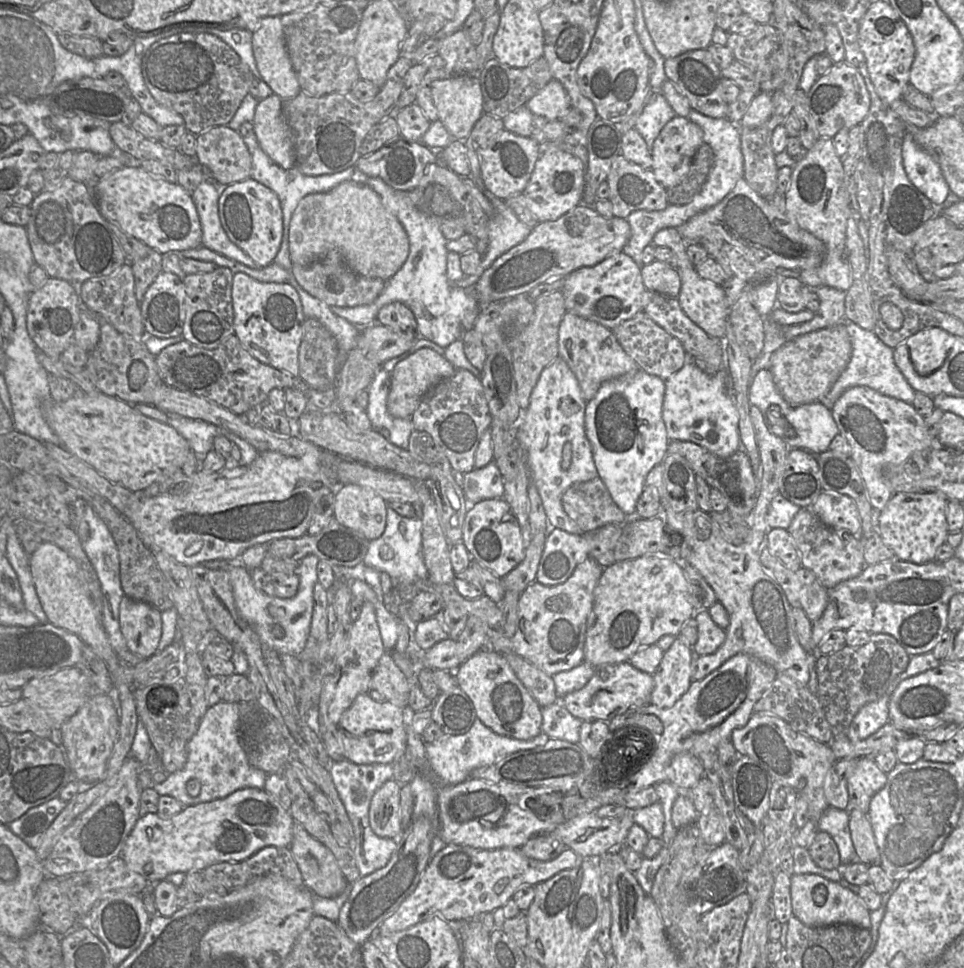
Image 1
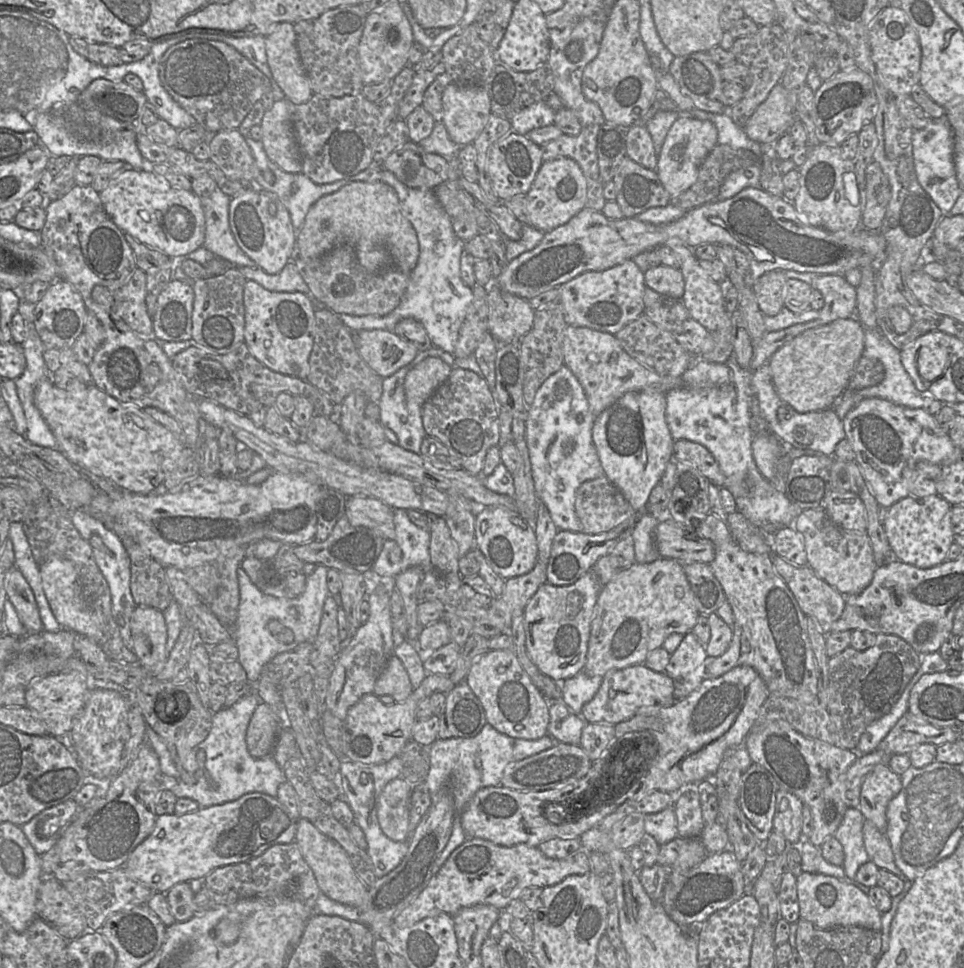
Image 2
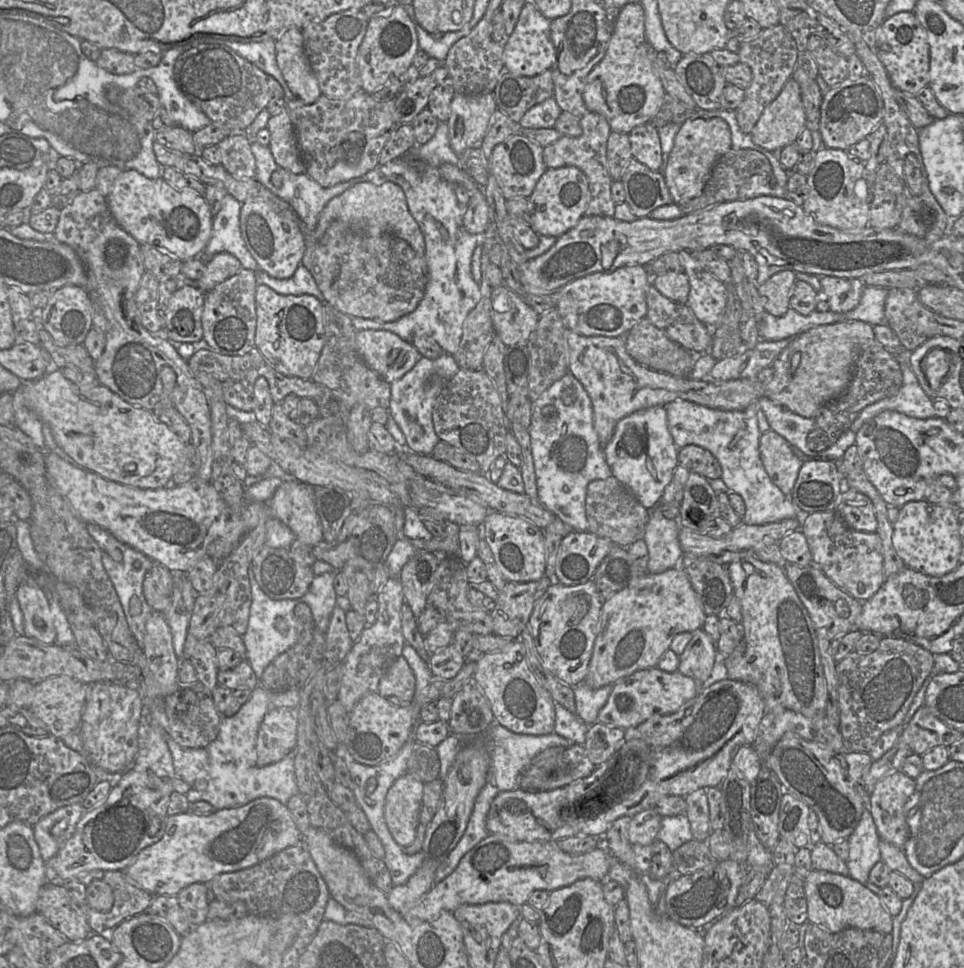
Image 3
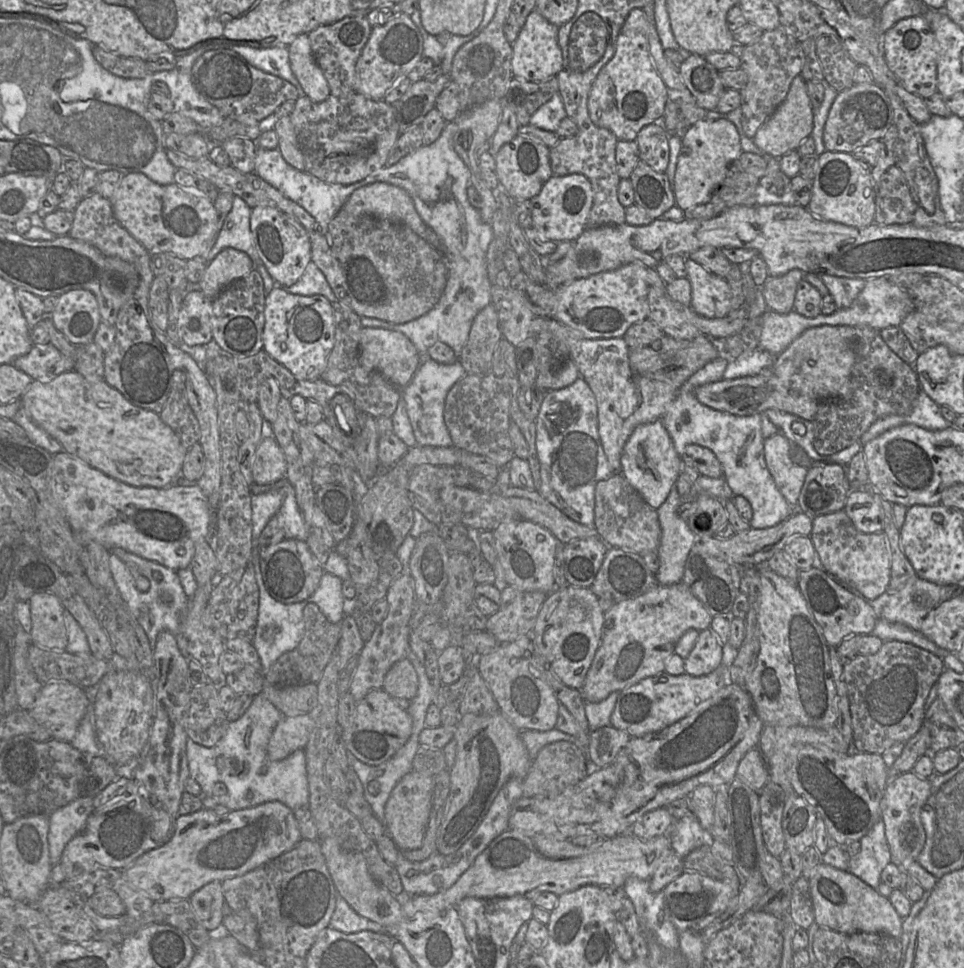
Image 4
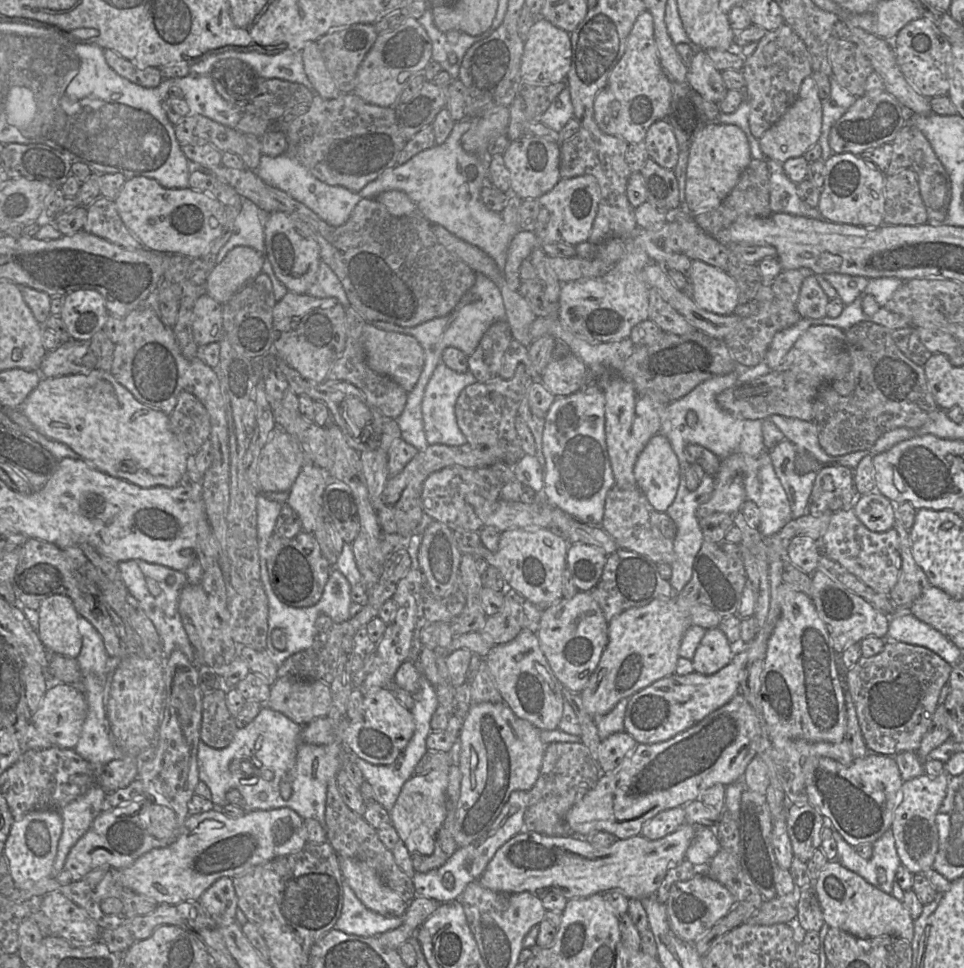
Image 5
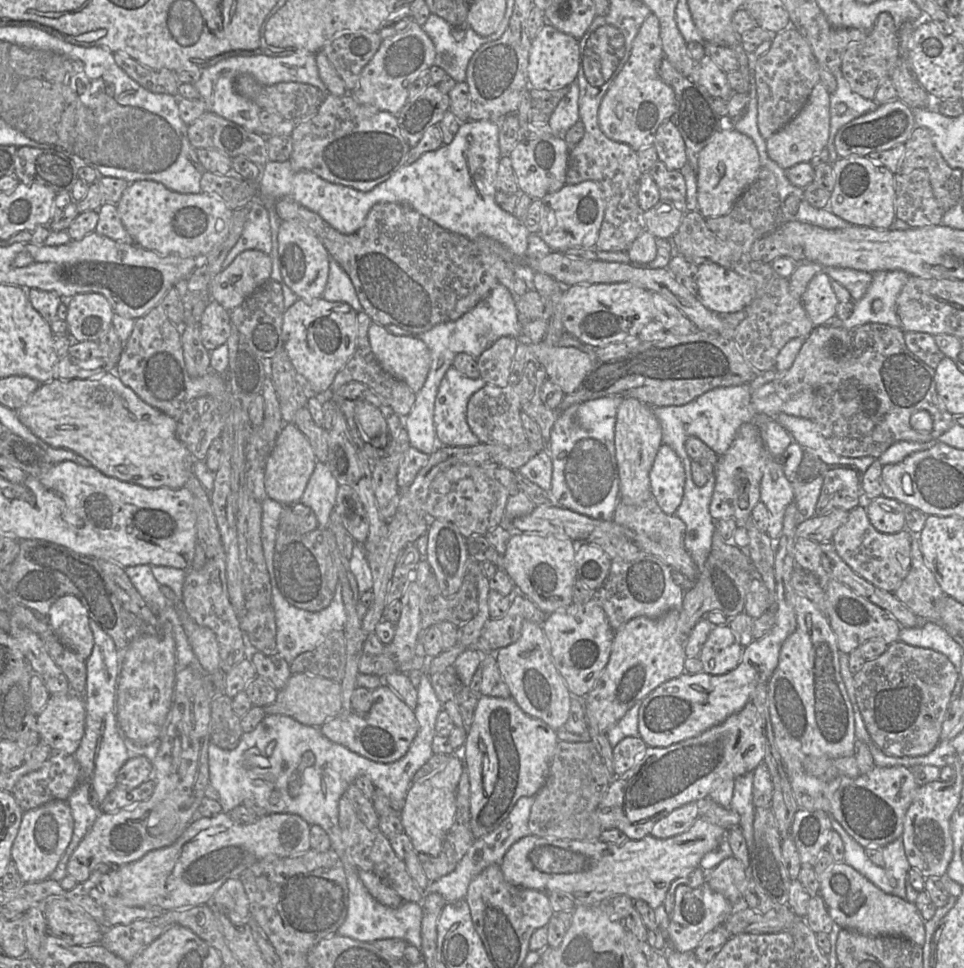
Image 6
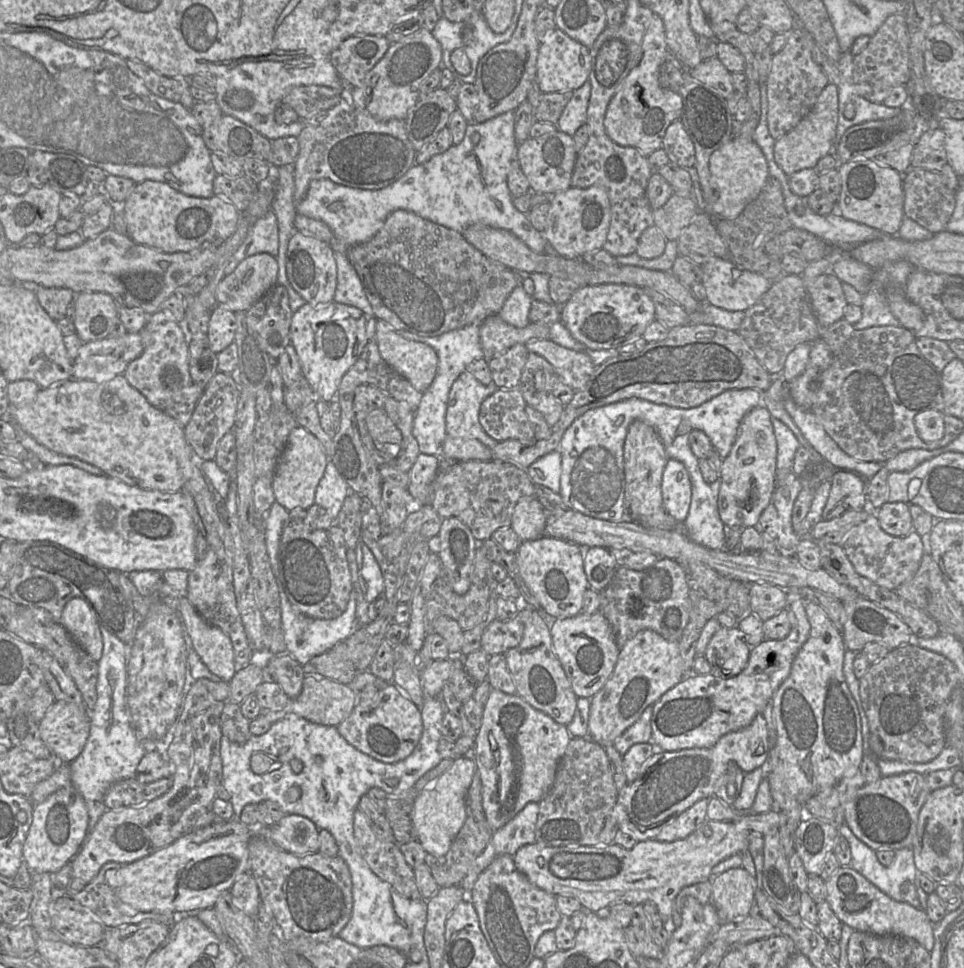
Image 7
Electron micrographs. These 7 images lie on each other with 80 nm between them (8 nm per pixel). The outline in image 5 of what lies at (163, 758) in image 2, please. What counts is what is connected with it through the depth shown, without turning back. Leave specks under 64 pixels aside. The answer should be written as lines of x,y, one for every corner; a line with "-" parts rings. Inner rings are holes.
263,705
251,723
238,728
227,747
216,749
200,742
198,746
199,779
209,787
214,805
223,807
229,804
226,793
231,789
236,789
246,803
246,811
290,808
301,818
314,818
324,827
328,784
341,768
340,753
346,746
342,743
308,744
302,740
301,732
301,725
267,705

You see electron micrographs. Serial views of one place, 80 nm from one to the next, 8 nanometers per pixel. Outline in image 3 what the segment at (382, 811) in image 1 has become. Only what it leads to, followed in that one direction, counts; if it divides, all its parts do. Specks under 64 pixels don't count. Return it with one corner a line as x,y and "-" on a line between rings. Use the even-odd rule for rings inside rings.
405,774
393,783
386,795
385,822
393,839
401,847
409,846
416,838
424,784

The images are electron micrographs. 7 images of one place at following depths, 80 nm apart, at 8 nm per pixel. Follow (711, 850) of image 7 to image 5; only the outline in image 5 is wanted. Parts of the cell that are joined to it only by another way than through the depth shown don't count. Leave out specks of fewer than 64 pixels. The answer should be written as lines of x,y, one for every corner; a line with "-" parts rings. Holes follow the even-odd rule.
686,823
658,840
637,835
617,839
608,847
596,847
576,835
547,836
524,830
497,850
478,880
485,888
503,893
555,892
569,900
618,891
629,899
642,900
652,897
667,872
686,859
696,831
695,825

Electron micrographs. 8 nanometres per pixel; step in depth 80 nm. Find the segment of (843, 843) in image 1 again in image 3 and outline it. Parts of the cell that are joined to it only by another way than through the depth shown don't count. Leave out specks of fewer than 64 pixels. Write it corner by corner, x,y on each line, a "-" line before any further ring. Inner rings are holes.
866,809
854,832
847,839
849,858
846,861
849,875
871,892
880,894
881,889
869,881
873,866
881,861
880,835
873,817

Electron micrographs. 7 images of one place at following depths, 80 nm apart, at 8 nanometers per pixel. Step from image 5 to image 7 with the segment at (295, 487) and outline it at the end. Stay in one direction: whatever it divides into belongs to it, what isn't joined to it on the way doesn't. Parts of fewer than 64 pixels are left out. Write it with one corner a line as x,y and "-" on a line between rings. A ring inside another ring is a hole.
328,462
324,474
317,485
314,503
323,507
333,519
336,519
345,498
350,493
352,491
348,484
335,466

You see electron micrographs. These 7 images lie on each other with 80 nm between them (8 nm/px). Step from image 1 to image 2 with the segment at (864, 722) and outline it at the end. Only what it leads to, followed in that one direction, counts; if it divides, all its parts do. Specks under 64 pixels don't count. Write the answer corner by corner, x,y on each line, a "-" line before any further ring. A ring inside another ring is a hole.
904,694
890,713
870,724
861,735
855,751
860,755
874,752
899,719
908,712
908,700
909,694

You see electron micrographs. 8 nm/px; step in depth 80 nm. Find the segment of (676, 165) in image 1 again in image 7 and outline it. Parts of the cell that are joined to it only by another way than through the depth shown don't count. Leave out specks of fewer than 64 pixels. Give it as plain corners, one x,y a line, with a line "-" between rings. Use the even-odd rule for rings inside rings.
735,137
716,150
709,159
711,186
718,192
718,199
710,205
710,216
728,220
736,219
746,205
757,197
770,176
766,158
751,139

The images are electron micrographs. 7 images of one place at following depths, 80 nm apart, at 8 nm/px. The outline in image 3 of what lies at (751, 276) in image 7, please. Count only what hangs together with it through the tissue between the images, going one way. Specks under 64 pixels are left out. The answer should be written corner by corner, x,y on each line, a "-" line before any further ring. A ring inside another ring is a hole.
683,250
678,252
678,255
685,268
684,272
690,284
686,305
701,322
713,328
718,324
724,313
728,300
728,286
707,271
702,264
693,257
692,252

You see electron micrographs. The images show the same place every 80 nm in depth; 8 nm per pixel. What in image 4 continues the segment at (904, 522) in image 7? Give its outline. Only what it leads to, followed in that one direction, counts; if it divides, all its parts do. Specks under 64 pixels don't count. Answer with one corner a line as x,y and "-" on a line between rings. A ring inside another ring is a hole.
876,489
851,490
843,511
855,527
864,533
883,532
883,510

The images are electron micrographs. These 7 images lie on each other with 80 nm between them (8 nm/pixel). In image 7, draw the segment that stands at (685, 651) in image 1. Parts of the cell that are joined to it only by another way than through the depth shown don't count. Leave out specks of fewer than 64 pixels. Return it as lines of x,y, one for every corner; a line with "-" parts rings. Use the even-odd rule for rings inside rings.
721,626
710,639
703,656
711,666
711,674
731,678
745,669
751,648
740,629

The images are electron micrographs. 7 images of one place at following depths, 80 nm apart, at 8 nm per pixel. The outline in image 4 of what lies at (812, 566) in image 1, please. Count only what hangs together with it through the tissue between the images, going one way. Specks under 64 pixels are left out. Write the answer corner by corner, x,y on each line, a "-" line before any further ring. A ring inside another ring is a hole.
842,510
814,517
809,537
817,554
817,564
840,583
867,601
873,601
887,591
891,575
891,554
883,532
861,532

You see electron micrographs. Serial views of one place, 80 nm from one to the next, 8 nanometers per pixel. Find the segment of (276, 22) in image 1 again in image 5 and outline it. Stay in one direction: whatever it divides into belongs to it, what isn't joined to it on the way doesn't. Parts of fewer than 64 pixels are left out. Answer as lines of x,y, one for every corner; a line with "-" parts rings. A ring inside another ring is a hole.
316,41
307,42
301,53
305,73
315,94
324,99
338,97
341,92
336,87
335,81
326,67

